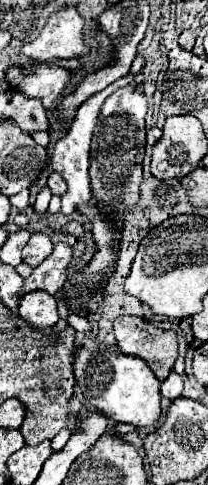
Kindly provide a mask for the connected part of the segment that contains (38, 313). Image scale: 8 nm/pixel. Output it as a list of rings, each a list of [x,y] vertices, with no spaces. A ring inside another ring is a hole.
[[[45,291],[25,293],[19,303],[19,315],[27,325],[35,329],[47,329],[59,321],[55,299]]]

